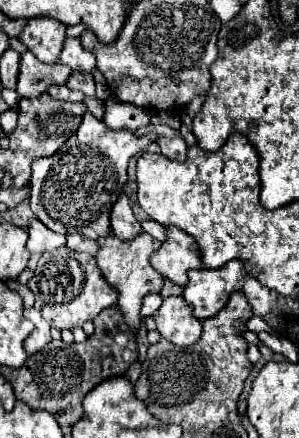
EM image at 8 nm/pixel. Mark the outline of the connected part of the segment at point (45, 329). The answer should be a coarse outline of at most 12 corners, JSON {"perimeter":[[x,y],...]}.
{"perimeter":[[36,308],[24,316],[34,322],[34,332],[26,338],[28,356],[38,354],[52,338],[50,324]]}

